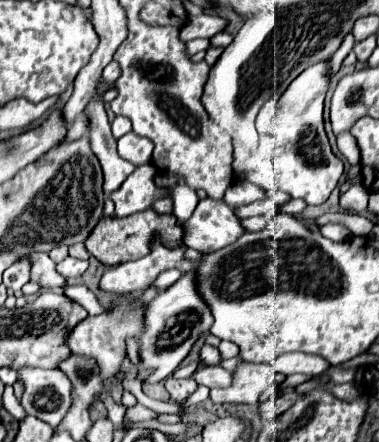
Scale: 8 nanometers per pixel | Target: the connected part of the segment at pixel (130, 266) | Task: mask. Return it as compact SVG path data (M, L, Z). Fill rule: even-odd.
M154 244L148 256L108 268L100 280L100 290L110 294L128 294L134 290L146 290L164 270L178 268L180 272L188 272L194 262L184 260L184 250L186 246L168 250L162 244Z

